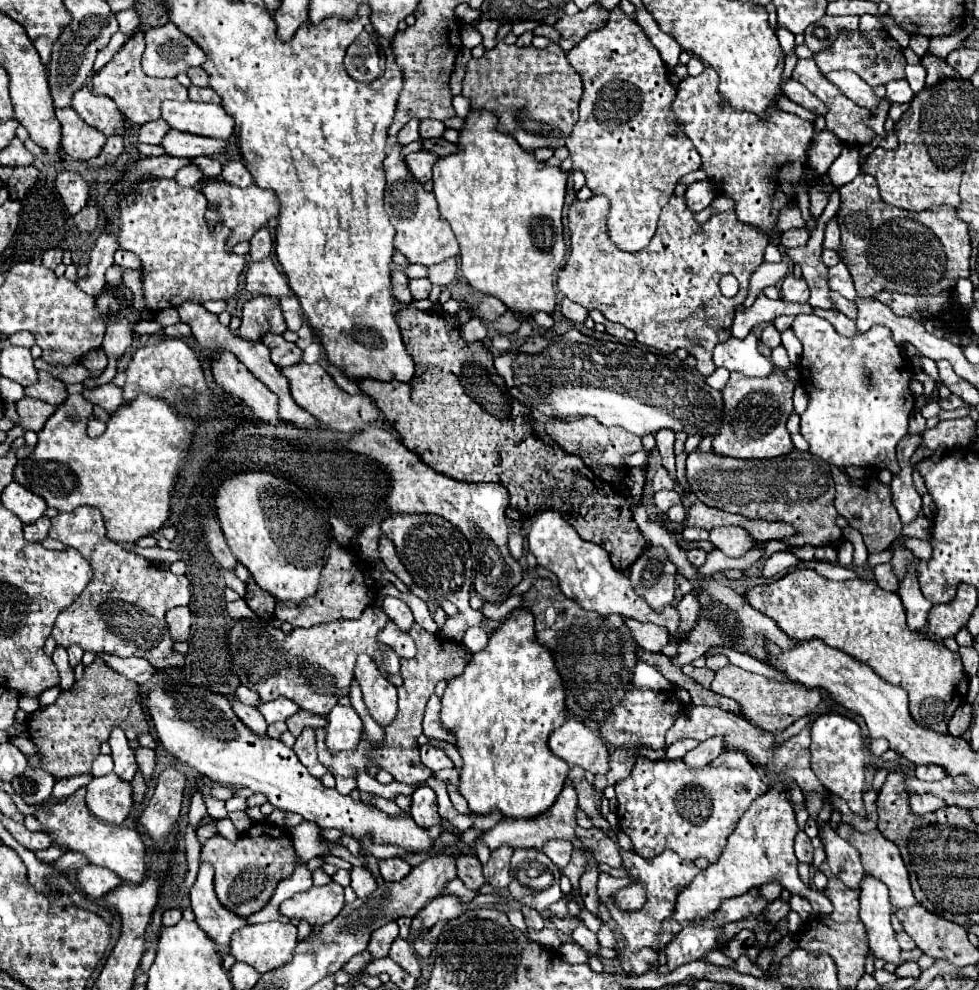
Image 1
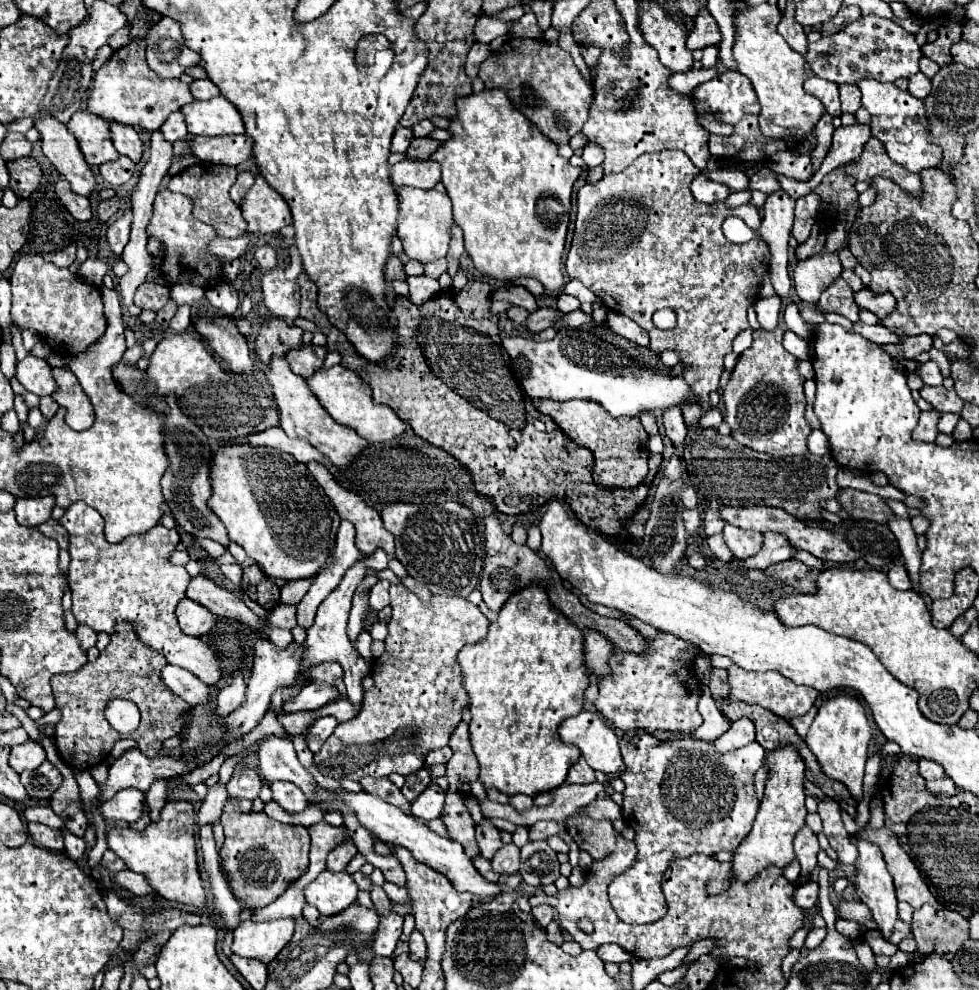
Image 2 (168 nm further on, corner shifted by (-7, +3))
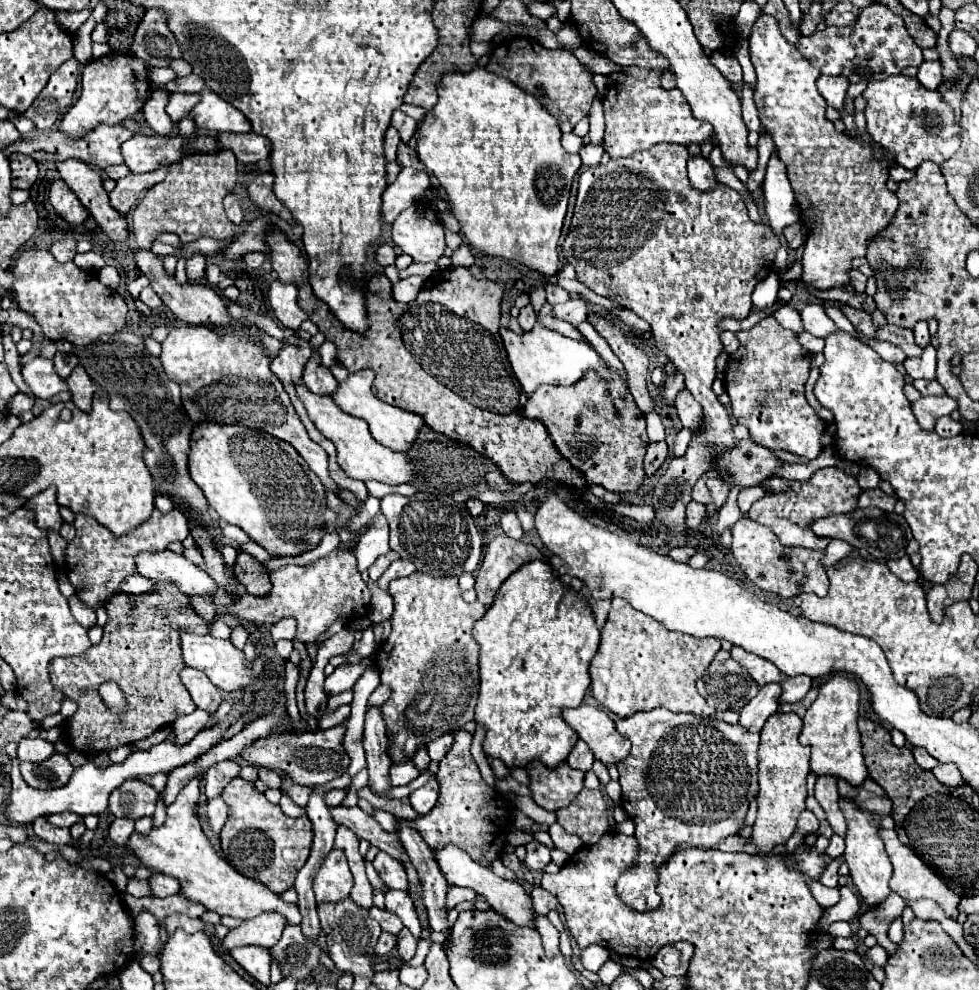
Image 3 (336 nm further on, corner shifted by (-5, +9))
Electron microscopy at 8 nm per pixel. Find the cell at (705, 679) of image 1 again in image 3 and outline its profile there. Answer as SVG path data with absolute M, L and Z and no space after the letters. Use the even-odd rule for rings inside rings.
M732 658L724 662L712 662L706 674L698 680L696 688L708 706L718 712L742 710L742 706L746 706L760 690L758 684L750 680L746 668Z

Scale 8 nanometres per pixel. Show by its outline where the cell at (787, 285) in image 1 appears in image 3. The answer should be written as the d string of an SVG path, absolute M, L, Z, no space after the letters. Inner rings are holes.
M762 14L752 26L750 34L750 58L758 74L758 88L754 92L754 102L760 114L760 122L772 136L776 150L780 150L780 160L788 168L788 178L800 206L800 218L808 228L808 238L802 256L802 280L812 284L816 290L830 290L834 286L850 284L848 272L852 270L852 258L864 256L868 242L890 226L894 212L898 210L898 198L886 188L888 170L886 164L874 164L870 160L870 146L852 140L848 134L836 132L834 124L826 118L826 100L816 88L816 80L822 72L808 64L808 60L792 46L778 28L772 16Z

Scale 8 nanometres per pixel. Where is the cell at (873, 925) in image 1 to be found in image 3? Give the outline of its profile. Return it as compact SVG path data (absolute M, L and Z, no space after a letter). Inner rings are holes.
M842 798L840 800L840 808L846 816L846 824L848 824L848 830L846 830L846 852L844 852L844 860L846 864L850 866L850 878L852 882L856 884L858 892L862 894L862 898L866 900L866 904L870 906L878 906L882 904L888 894L890 894L890 886L888 886L888 880L892 876L892 864L886 856L886 850L884 850L884 842L882 838L878 836L878 830L880 830L880 816L872 814L872 812L864 812L858 808L858 804L854 800L846 800Z

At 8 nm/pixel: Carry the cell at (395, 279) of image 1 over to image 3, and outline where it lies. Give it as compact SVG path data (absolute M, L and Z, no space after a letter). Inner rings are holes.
M388 244L378 246L376 252L374 252L374 256L376 256L376 262L378 262L380 266L392 266L394 260L396 260L396 254L394 254L392 246L388 246Z

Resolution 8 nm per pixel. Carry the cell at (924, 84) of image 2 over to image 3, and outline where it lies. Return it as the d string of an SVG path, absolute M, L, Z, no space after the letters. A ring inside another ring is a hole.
M936 60L936 62L924 62L920 66L918 80L922 82L924 88L936 90L940 86L940 82L942 82L942 62L940 60Z

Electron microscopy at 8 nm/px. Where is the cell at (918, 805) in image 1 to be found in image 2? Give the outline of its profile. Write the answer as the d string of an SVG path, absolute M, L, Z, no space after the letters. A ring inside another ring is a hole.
M946 776L946 778L940 778L940 780L926 782L926 790L930 794L948 794L948 796L954 796L956 794L956 784Z

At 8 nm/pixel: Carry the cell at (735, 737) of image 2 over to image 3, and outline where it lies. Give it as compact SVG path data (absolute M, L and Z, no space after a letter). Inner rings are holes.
M776 682L762 686L758 696L752 698L740 710L740 724L744 728L748 728L750 732L760 732L764 722L768 720L768 716L772 716L778 710L778 706L780 706L780 702L778 702L780 690L782 690L782 686L776 684Z

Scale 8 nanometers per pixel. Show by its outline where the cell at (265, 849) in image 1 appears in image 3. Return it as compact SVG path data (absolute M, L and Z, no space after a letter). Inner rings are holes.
M234 778L222 792L230 812L220 832L224 858L244 876L264 882L272 892L282 894L294 884L294 878L310 854L310 820L306 816L290 818L280 806L270 804L262 792L248 780Z

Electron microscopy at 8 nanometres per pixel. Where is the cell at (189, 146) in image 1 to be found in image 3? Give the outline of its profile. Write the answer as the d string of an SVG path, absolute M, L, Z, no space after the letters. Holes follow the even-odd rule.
M224 132L218 136L218 140L224 148L230 148L234 152L234 156L240 164L254 164L254 162L266 160L272 150L270 140L256 134L256 132L248 132L248 134Z

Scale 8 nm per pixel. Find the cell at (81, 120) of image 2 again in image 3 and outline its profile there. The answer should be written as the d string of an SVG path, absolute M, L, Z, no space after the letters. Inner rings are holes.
M100 124L94 132L90 132L86 138L82 140L70 140L66 138L62 132L36 132L36 134L28 134L26 138L20 138L18 142L10 144L10 148L2 150L6 156L14 154L14 152L22 152L22 154L32 154L32 152L46 152L46 154L56 154L60 156L62 160L68 160L68 158L76 158L76 160L82 160L86 162L88 166L94 166L96 170L104 170L112 164L122 164L122 154L120 154L120 146L122 142L126 142L128 138L132 136L132 132L124 126L108 126L108 124Z

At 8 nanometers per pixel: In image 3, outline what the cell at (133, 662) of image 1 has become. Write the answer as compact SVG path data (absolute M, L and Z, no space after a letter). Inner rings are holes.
M184 668L180 672L180 678L182 678L184 686L188 688L196 708L206 710L212 716L218 710L222 696L220 696L220 690L210 682L210 678L204 672L194 670L194 668Z

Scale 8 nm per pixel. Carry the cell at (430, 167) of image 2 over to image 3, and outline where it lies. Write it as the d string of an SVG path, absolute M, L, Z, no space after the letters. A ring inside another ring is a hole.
M402 168L396 182L384 190L382 196L382 216L388 224L392 224L400 212L404 212L418 194L430 190L430 176L426 172L418 172L414 168Z

